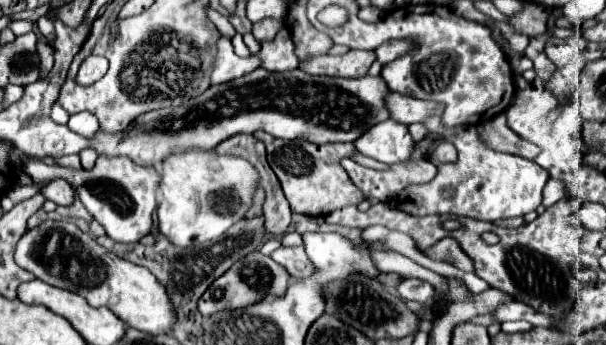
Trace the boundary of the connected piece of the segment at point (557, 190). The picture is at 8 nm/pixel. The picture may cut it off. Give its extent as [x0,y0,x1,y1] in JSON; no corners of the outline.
[542,178,566,206]

